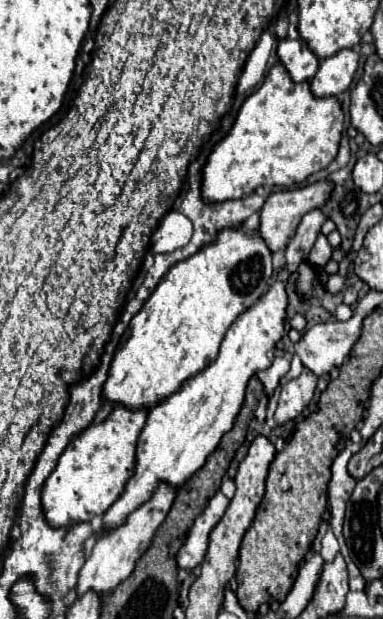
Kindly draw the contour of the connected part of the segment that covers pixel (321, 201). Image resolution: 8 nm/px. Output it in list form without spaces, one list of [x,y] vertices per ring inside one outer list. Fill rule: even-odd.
[[[324,179],[324,181],[316,181],[316,183],[300,187],[300,189],[272,193],[266,199],[266,203],[262,207],[262,215],[260,215],[260,235],[268,243],[268,247],[270,247],[272,253],[276,253],[278,249],[284,249],[290,243],[290,239],[296,233],[298,221],[302,221],[302,217],[306,213],[310,213],[310,209],[322,209],[326,205],[332,189],[334,189],[334,183]]]

